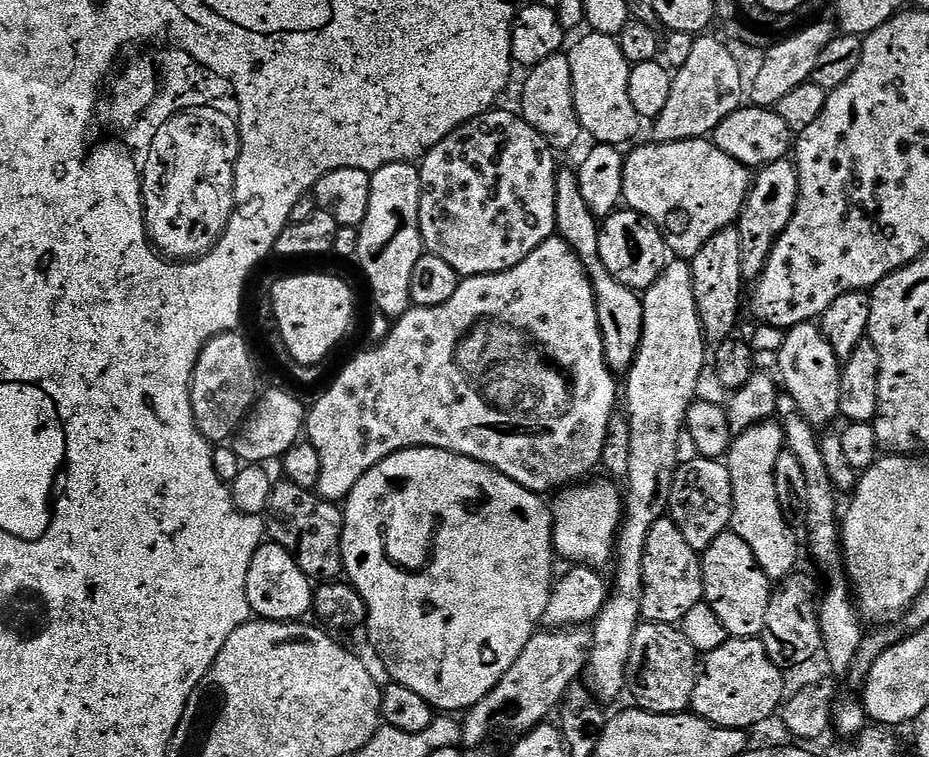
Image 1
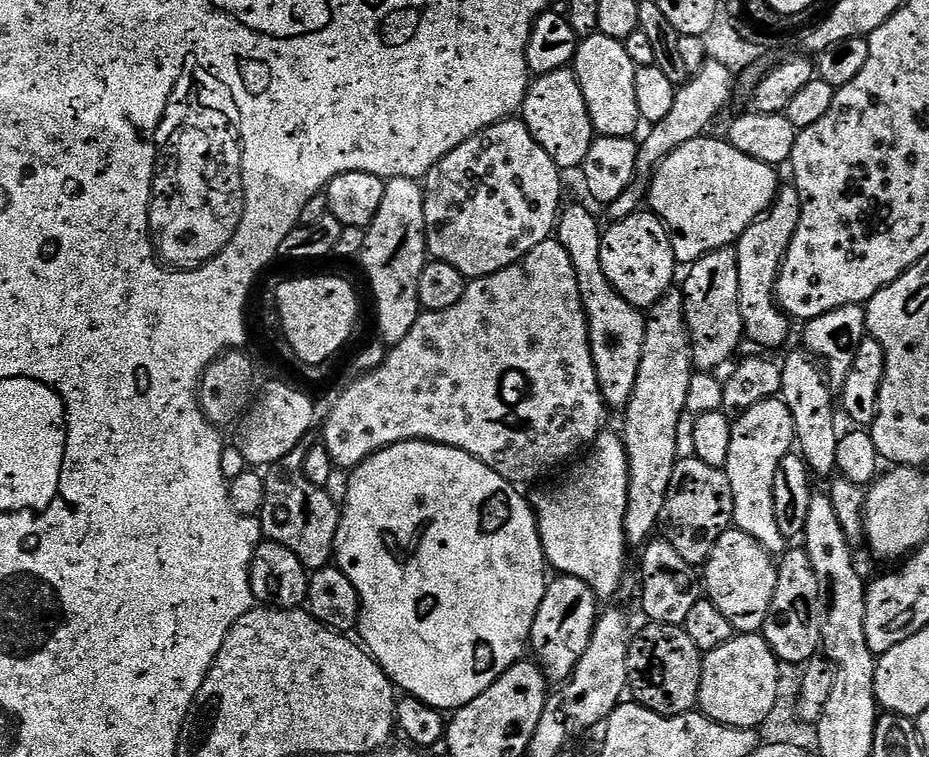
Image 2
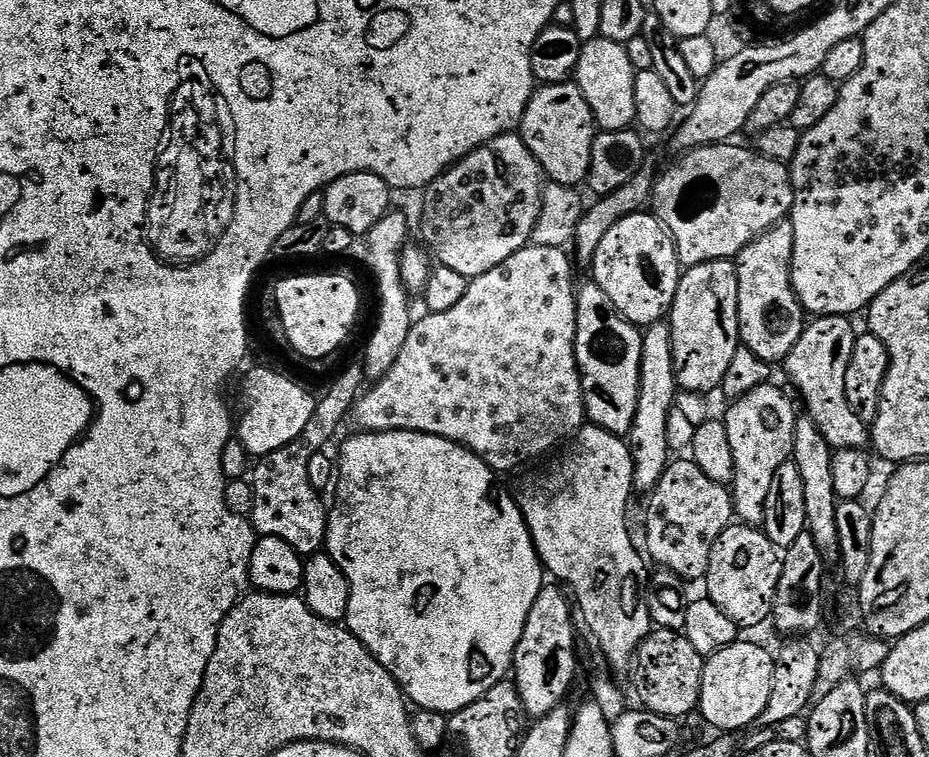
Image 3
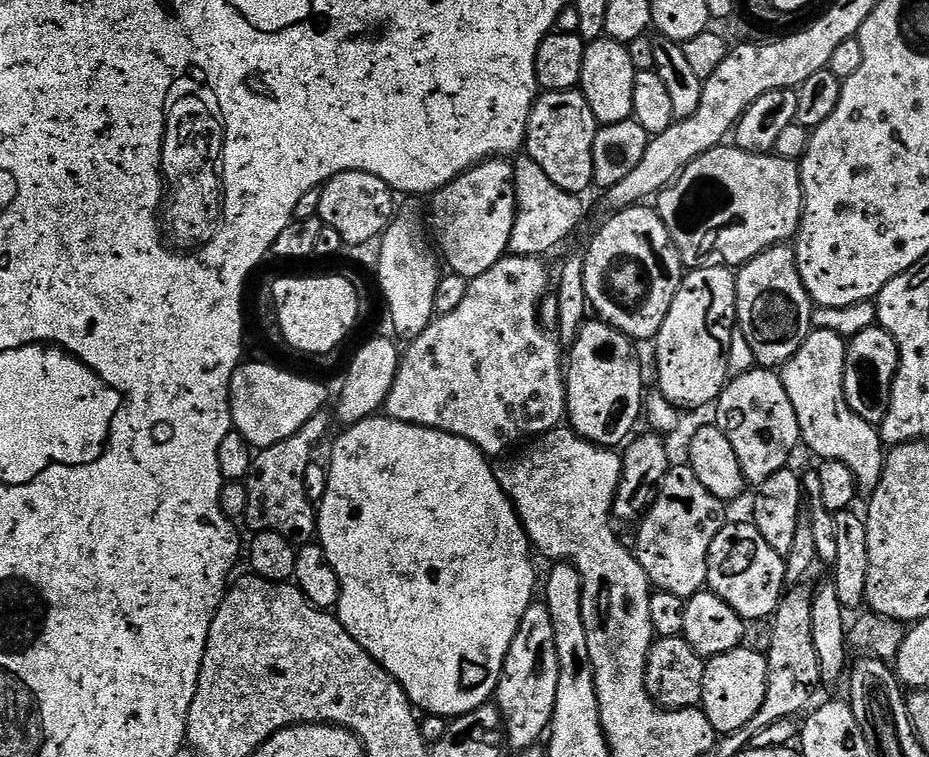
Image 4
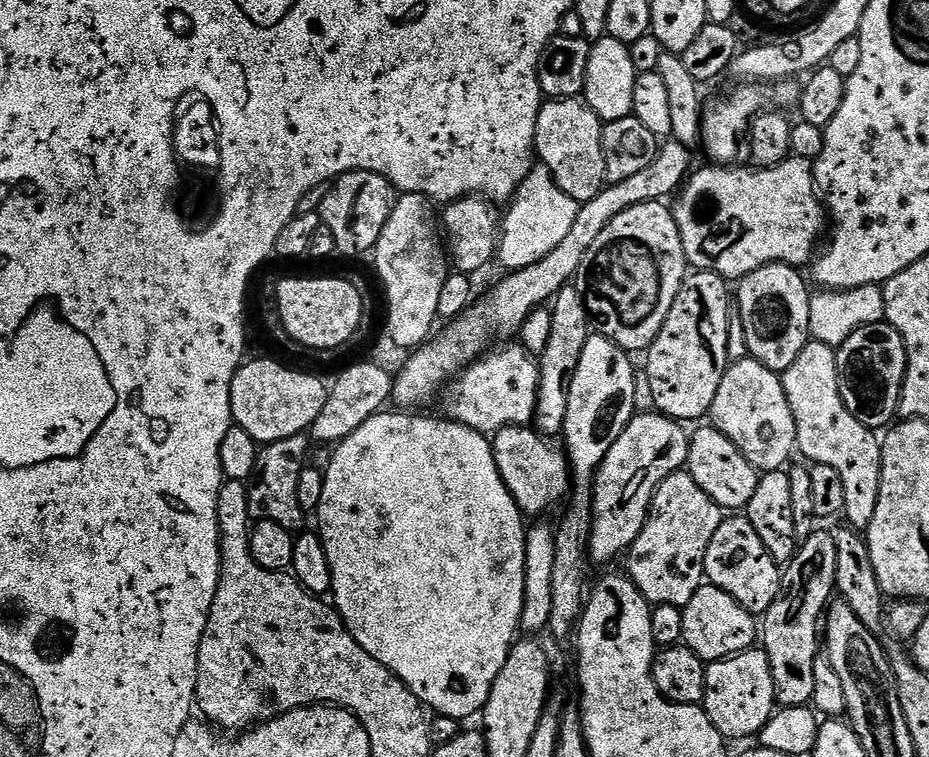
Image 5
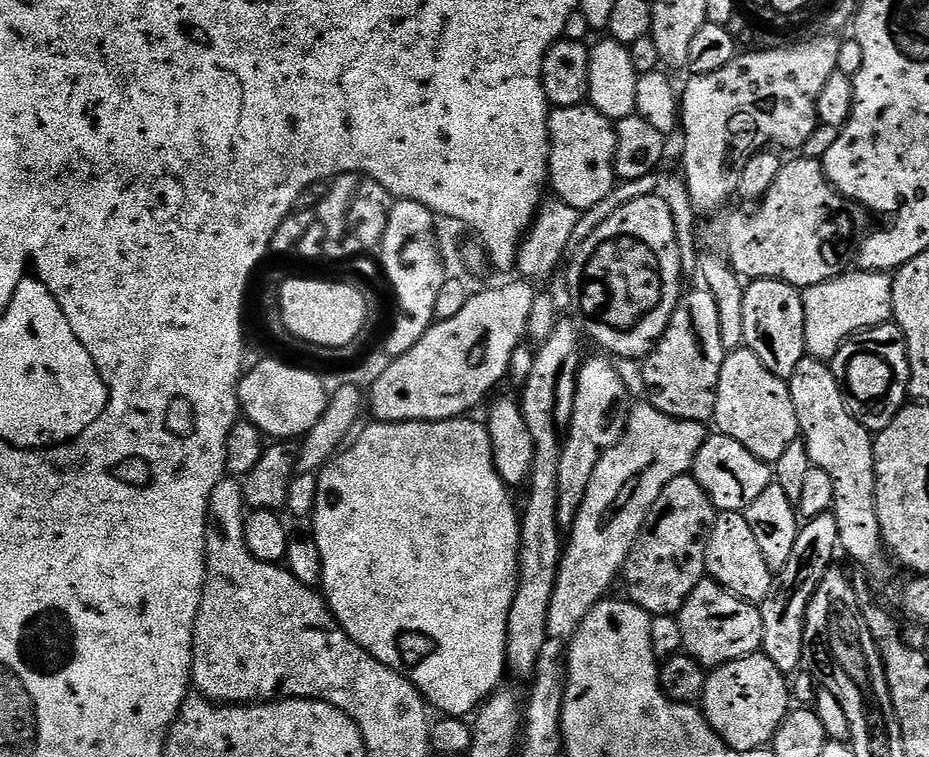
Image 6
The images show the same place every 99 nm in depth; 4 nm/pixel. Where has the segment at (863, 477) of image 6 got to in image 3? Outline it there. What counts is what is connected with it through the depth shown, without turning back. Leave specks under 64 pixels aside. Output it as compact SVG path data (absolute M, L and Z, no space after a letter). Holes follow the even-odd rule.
M846 316L815 317L805 323L802 338L798 338L794 350L790 350L788 359L782 364L808 406L807 415L811 416L818 430L822 430L826 442L833 450L863 449L870 440L869 425L864 424L862 418L850 410L850 402L846 402L846 370L850 366L858 335L858 329L852 323Z

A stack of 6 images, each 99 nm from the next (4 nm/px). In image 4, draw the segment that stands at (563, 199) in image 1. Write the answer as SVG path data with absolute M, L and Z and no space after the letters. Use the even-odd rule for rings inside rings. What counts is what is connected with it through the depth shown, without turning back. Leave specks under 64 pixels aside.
M592 318L580 327L576 340L570 345L572 353L566 356L566 416L570 427L583 440L602 448L615 449L623 445L633 435L632 427L642 420L646 387L640 373L640 360L632 348L635 348L633 341L626 334L599 318Z

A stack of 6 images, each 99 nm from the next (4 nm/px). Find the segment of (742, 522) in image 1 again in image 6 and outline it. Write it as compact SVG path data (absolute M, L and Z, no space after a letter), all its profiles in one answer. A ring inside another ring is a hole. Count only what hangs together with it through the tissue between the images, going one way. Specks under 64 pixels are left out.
M743 346L727 353L722 362L722 374L716 387L714 424L720 427L717 428L719 435L742 442L750 454L769 462L782 458L786 446L800 436L800 423L790 398L788 381L766 370L760 359Z

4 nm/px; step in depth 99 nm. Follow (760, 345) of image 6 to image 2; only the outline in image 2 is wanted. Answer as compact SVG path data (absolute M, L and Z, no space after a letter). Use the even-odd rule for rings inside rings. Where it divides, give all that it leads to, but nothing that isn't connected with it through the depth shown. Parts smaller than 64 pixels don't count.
M794 186L781 187L772 207L757 218L734 245L738 262L738 310L742 310L744 335L764 348L776 348L788 340L789 317L776 303L776 280L780 265L788 254L788 247L798 230L800 195Z

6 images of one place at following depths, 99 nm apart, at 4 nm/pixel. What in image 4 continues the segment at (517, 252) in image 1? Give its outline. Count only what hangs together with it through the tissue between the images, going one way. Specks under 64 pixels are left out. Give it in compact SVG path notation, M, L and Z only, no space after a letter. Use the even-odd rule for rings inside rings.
M489 158L482 164L475 164L469 172L455 176L446 186L431 193L430 200L432 200L430 232L434 237L435 247L438 249L443 263L445 265L448 263L452 267L449 269L455 275L464 276L470 281L476 276L486 274L486 270L490 270L490 266L494 266L494 262L509 255L508 243L514 231L516 218L516 190L515 170L507 159Z

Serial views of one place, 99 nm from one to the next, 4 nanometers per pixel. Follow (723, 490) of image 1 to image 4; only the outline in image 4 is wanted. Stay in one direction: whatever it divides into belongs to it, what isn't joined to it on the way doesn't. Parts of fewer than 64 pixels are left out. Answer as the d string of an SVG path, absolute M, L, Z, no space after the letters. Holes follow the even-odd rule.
M687 463L669 467L660 479L650 507L639 521L640 533L634 543L636 560L642 570L646 570L653 589L687 598L707 585L710 542L714 542L724 528L724 508L725 501L714 498L714 494L698 482L698 474L694 474Z

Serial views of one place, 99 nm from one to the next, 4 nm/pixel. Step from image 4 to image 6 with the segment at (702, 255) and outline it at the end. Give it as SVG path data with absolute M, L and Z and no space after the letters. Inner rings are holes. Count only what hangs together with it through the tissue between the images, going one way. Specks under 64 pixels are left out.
M799 158L800 160L792 160L783 165L778 174L778 178L774 178L774 186L770 186L770 190L764 195L763 200L755 205L756 208L752 213L748 212L732 212L729 216L725 214L717 215L708 224L708 229L703 229L702 240L709 244L713 253L719 254L723 259L727 260L728 265L734 269L736 275L743 278L745 281L751 282L754 280L781 280L790 286L799 288L801 290L809 288L810 286L818 286L822 282L832 280L836 276L843 276L846 269L849 267L848 259L853 259L854 253L859 249L866 233L869 231L868 219L869 213L862 205L854 203L852 200L845 200L835 188L832 183L828 181L828 175L824 173L824 166L821 161L809 160L807 158Z

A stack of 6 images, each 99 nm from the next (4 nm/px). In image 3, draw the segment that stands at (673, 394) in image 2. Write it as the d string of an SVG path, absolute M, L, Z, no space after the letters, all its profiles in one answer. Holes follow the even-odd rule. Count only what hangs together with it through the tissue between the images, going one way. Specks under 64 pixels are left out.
M661 322L648 325L643 333L642 362L640 363L640 397L638 410L634 414L632 431L626 439L632 449L634 478L632 483L637 493L651 493L659 483L664 469L670 463L670 449L667 442L667 418L678 395L676 383L676 357L672 346L671 323Z

